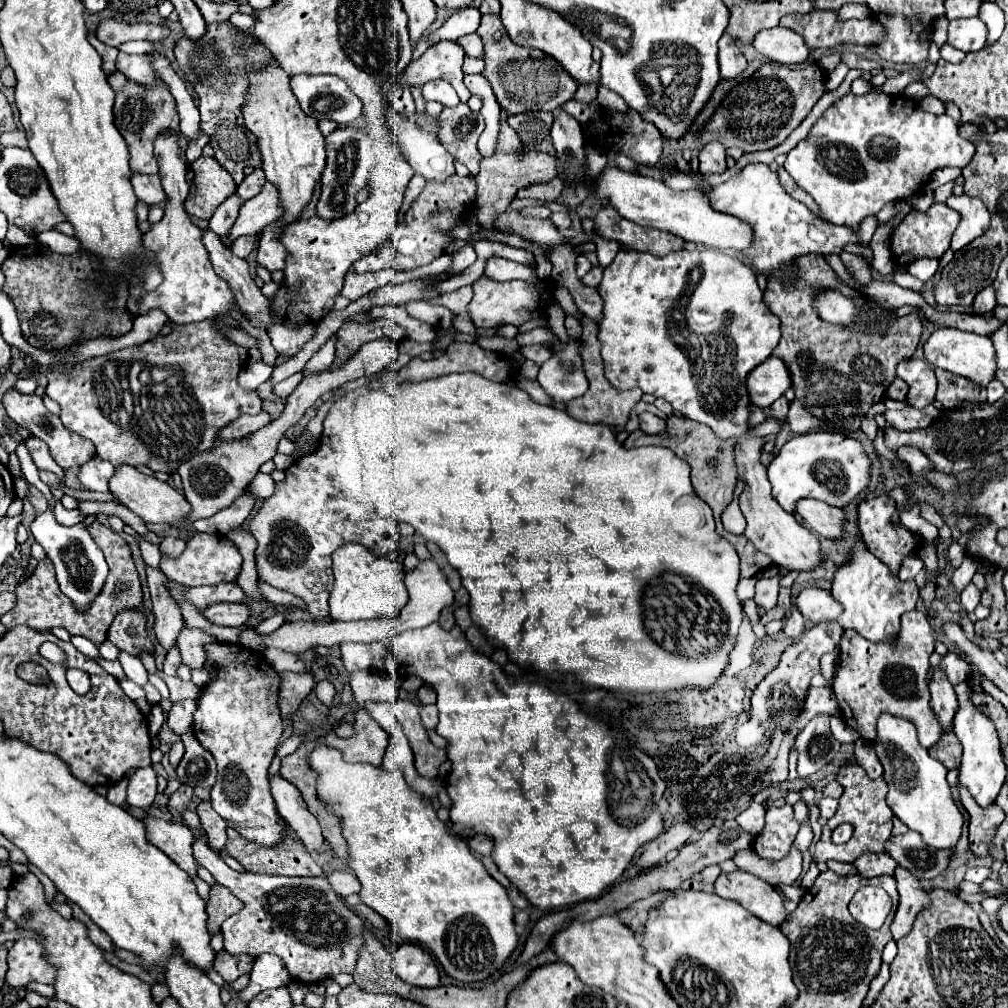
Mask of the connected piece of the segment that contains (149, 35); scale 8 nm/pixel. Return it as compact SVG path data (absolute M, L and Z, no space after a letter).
M113 17L105 19L97 27L97 39L105 45L119 47L121 43L133 39L147 39L147 41L163 41L169 35L167 25L153 25L153 23L127 23L117 21Z

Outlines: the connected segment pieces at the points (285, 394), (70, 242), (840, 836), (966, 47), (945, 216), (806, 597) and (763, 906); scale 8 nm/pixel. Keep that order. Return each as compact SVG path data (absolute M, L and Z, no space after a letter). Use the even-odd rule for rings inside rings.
M293 374L287 379L281 381L274 386L274 393L277 397L288 398L294 391L295 387L300 383L303 378L303 374Z
M45 231L37 237L43 245L47 245L51 251L57 251L57 253L63 253L63 255L69 255L69 253L75 253L79 243L69 237L69 235L63 235L59 231Z
M843 823L833 831L833 843L845 843L851 839L851 835L853 835L853 825Z
M979 17L955 19L949 23L949 45L969 53L987 47L987 27Z
M931 205L927 213L911 211L893 231L893 237L891 237L893 261L899 265L909 265L921 257L941 259L941 255L949 249L951 237L955 233L959 221L961 221L961 215L957 215L957 211L953 211L947 205Z
M817 587L803 589L797 597L797 607L813 625L823 621L837 621L837 615L841 615L841 603L837 603L831 593Z
M735 871L727 875L721 873L715 881L715 893L719 897L741 903L747 911L777 927L789 915L783 907L781 893L763 879L745 871Z

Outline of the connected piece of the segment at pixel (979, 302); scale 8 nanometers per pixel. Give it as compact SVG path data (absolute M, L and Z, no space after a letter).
M989 285L989 287L985 287L977 297L975 297L975 301L973 301L973 311L975 313L989 313L993 307L997 305L997 299L995 299L995 291L993 291L993 287Z

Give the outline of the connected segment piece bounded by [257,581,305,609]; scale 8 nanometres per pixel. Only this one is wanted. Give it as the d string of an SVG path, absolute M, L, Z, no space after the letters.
M257 581L257 587L259 587L263 599L269 601L269 603L285 605L285 607L287 607L287 605L295 605L295 607L299 607L299 609L305 609L305 603L303 603L301 599L295 599L295 595L291 595L291 593L287 593L287 591L281 591L281 589L269 587L269 585L261 583L261 581Z

